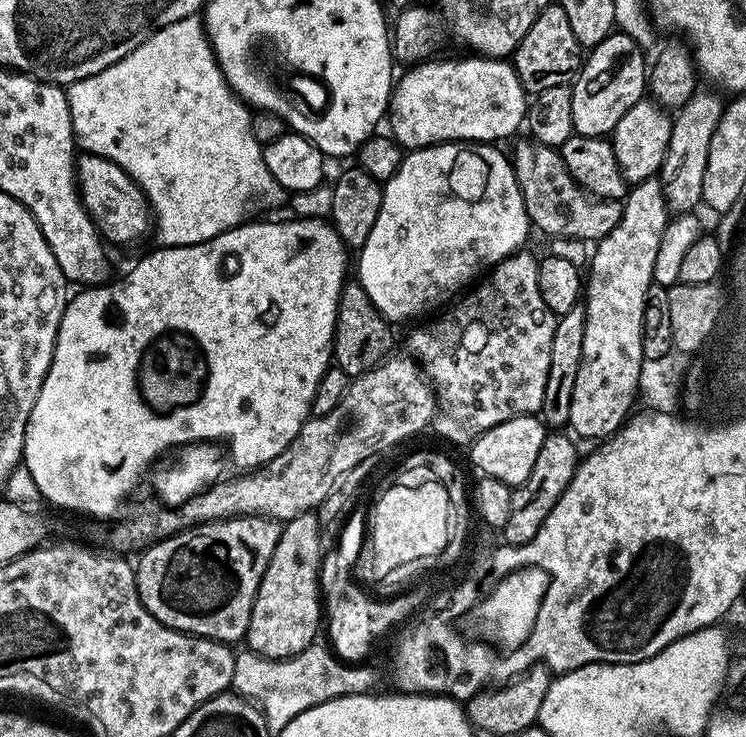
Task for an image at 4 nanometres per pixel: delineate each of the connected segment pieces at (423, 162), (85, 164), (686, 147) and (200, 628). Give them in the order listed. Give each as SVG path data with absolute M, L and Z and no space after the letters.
M449 142L433 144L430 148L417 148L409 151L403 157L400 169L383 185L381 209L378 211L377 221L374 222L374 228L370 231L369 238L358 250L358 256L360 256L358 282L366 290L370 302L374 302L376 309L384 315L385 320L389 322L412 320L415 316L425 315L424 317L427 317L429 314L435 313L441 306L447 305L453 298L459 297L469 285L479 281L497 264L501 264L508 256L513 256L514 253L521 251L527 245L524 243L528 240L530 221L526 214L526 206L520 193L520 187L516 181L516 172L512 168L511 159L505 153L503 156L496 148L499 147L488 142Z
M84 152L76 161L76 183L85 210L109 245L136 244L154 228L152 208L144 191L114 162L93 152Z
M698 90L690 98L690 102L686 102L681 108L675 109L674 119L672 121L672 129L670 130L670 146L666 150L666 158L664 159L664 165L661 166L658 173L658 179L664 186L664 200L668 203L669 209L676 214L692 214L697 211L696 207L701 207L704 195L702 194L702 178L706 178L706 158L708 157L708 151L710 150L710 138L714 138L714 130L718 130L718 122L722 118L724 113L724 105L726 103L725 97L721 95L719 91L711 90L712 92L704 92L704 90Z
M235 516L235 517L234 517L234 519L233 519L233 520L211 520L211 522L210 522L210 523L209 523L209 524L197 524L197 525L196 525L196 527L195 527L195 528L186 528L186 529L184 529L184 531L183 531L183 532L177 532L177 533L175 533L175 534L168 534L168 537L166 537L166 538L165 538L165 540L160 540L160 539L157 539L157 540L156 540L156 541L155 541L155 542L152 542L152 543L156 543L156 542L157 542L157 544L152 544L152 545L150 545L150 546L149 546L149 548L148 548L148 549L146 549L146 550L145 550L145 552L144 552L144 553L142 553L142 554L141 554L141 556L140 556L140 561L138 561L138 562L137 562L137 561L135 561L135 564L134 564L134 567L135 567L135 570L136 570L136 585L137 585L137 586L138 586L138 594L139 594L139 595L140 595L140 601L141 601L141 602L143 602L143 604L144 604L144 605L145 605L145 606L146 606L146 610L147 610L147 611L148 611L148 612L149 612L149 613L150 613L150 614L151 614L151 616L153 616L153 617L154 617L154 618L158 618L158 622L162 622L162 623L163 623L163 624L165 624L165 625L166 625L166 627L168 627L168 628L173 628L173 629L174 629L174 630L178 630L178 631L179 631L179 632L187 632L187 633L188 633L188 635L190 635L190 636L204 636L204 637L205 637L205 638L206 638L206 639L208 639L208 640L219 640L219 641L220 641L220 643L222 643L222 644L227 644L227 645L229 645L229 646L232 646L232 645L235 645L235 643L234 643L234 642L235 642L235 640L240 640L240 641L243 641L243 640L244 640L244 639L245 639L245 637L247 637L247 634L248 634L248 627L249 627L249 626L250 626L250 610L251 610L251 609L252 609L252 607L253 607L253 606L254 606L254 598L255 598L255 597L256 597L256 595L257 595L257 594L258 594L258 586L259 586L259 585L260 585L260 583L261 583L261 582L262 582L262 574L266 574L266 566L267 566L267 565L268 565L268 563L269 563L269 562L270 562L270 554L274 554L274 546L278 546L278 538L279 538L279 537L280 537L280 529L281 529L281 527L282 527L282 524L281 524L281 521L279 521L279 520L270 520L270 519L268 519L268 517L267 517L267 516Z

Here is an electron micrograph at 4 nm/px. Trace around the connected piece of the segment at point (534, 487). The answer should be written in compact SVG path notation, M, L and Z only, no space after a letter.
M560 430L545 435L542 442L542 450L538 450L538 459L534 461L534 470L530 470L530 478L526 482L515 485L512 493L512 505L510 506L509 518L502 529L503 543L525 544L542 530L542 522L546 522L546 514L554 510L554 502L562 498L562 490L570 486L570 478L576 473L578 455L576 456L577 441L571 435L563 436Z

